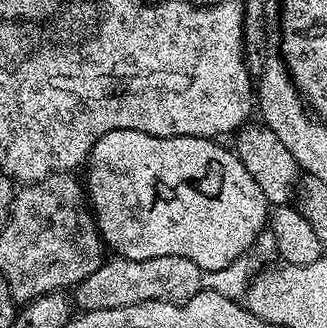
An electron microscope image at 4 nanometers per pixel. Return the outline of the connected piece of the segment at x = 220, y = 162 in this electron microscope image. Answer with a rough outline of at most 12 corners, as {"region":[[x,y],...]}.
{"region":[[206,137],[94,143],[86,192],[118,257],[243,258],[262,187]]}

